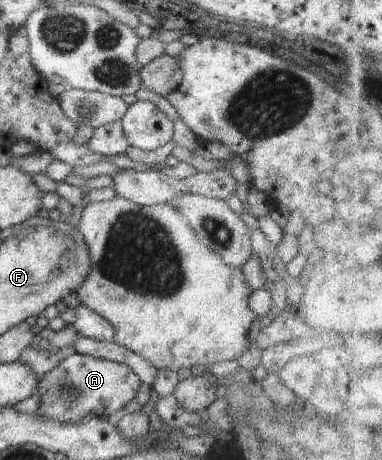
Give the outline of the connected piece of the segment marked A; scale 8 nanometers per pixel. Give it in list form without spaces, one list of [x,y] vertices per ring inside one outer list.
[[[75,353],[66,356],[66,359],[62,359],[60,365],[52,369],[50,373],[40,375],[38,389],[36,389],[36,394],[40,395],[40,407],[37,411],[44,419],[48,419],[48,421],[52,419],[56,423],[84,423],[92,415],[108,419],[116,411],[126,408],[128,403],[135,402],[136,395],[142,384],[143,382],[136,377],[136,373],[128,365],[120,365],[120,363],[106,359],[96,359],[96,357]]]

